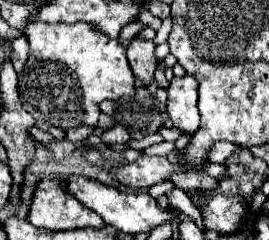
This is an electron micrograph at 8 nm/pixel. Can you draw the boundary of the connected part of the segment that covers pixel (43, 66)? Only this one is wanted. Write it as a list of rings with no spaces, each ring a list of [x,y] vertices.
[[[34,21],[24,31],[28,43],[30,43],[30,57],[26,67],[18,73],[18,93],[22,107],[36,119],[46,121],[54,127],[60,127],[64,131],[80,125],[98,125],[100,115],[100,103],[106,99],[120,99],[124,95],[134,97],[134,73],[126,59],[126,49],[118,39],[106,37],[106,33],[94,29],[94,25],[88,25],[86,21],[80,23],[44,23]]]

